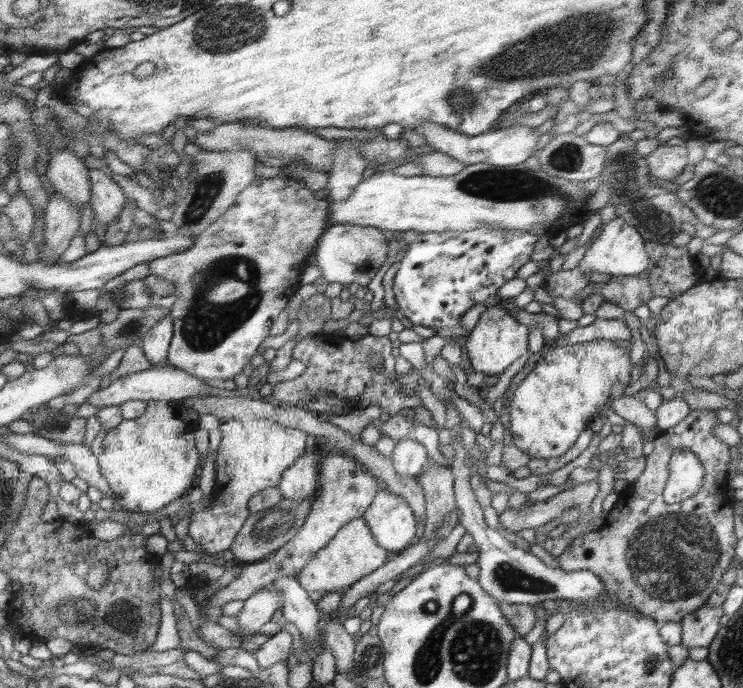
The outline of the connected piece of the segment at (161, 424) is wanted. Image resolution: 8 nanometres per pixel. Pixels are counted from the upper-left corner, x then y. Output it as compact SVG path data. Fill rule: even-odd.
M146 402L147 409L135 419L122 422L108 430L103 440L103 453L98 457L101 473L108 481L115 500L130 512L155 513L184 496L197 480L200 452L186 424L174 414L168 402Z

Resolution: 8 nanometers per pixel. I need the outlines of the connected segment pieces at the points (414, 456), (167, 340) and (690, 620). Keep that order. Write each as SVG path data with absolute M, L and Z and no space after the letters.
M400 439L395 445L391 461L398 476L414 476L423 471L431 461L421 439Z
M170 314L162 320L157 320L152 330L145 334L140 346L143 354L154 367L162 366L167 359L172 337L173 318Z
M700 607L696 613L686 615L682 619L681 645L693 653L697 648L707 648L712 644L716 634L722 629L720 618L724 616L722 607Z

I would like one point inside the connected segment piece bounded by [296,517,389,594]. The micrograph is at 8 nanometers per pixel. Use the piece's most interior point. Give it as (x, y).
(353, 553)

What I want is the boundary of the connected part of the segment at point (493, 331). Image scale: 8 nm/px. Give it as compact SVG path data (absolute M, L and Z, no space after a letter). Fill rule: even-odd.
M495 300L480 314L474 329L465 340L466 352L474 370L489 374L489 376L504 372L514 360L528 352L528 327L524 326L515 316L510 316L508 310Z

